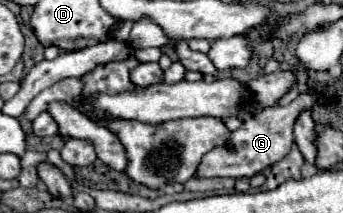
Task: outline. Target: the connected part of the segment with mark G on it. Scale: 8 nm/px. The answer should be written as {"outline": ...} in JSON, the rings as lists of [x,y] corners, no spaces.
{"outline":[[[298,95],[290,105],[280,107],[280,105],[272,105],[260,113],[256,113],[254,117],[244,119],[242,127],[234,133],[230,133],[230,139],[224,147],[214,147],[212,151],[208,151],[204,155],[204,159],[200,161],[200,167],[196,169],[196,177],[232,177],[232,179],[240,179],[240,177],[252,177],[260,171],[264,171],[266,167],[270,167],[272,163],[280,161],[282,157],[288,155],[292,143],[294,143],[294,135],[292,135],[292,127],[294,121],[298,119],[302,109],[310,109],[312,103],[322,101],[322,95]]]}

